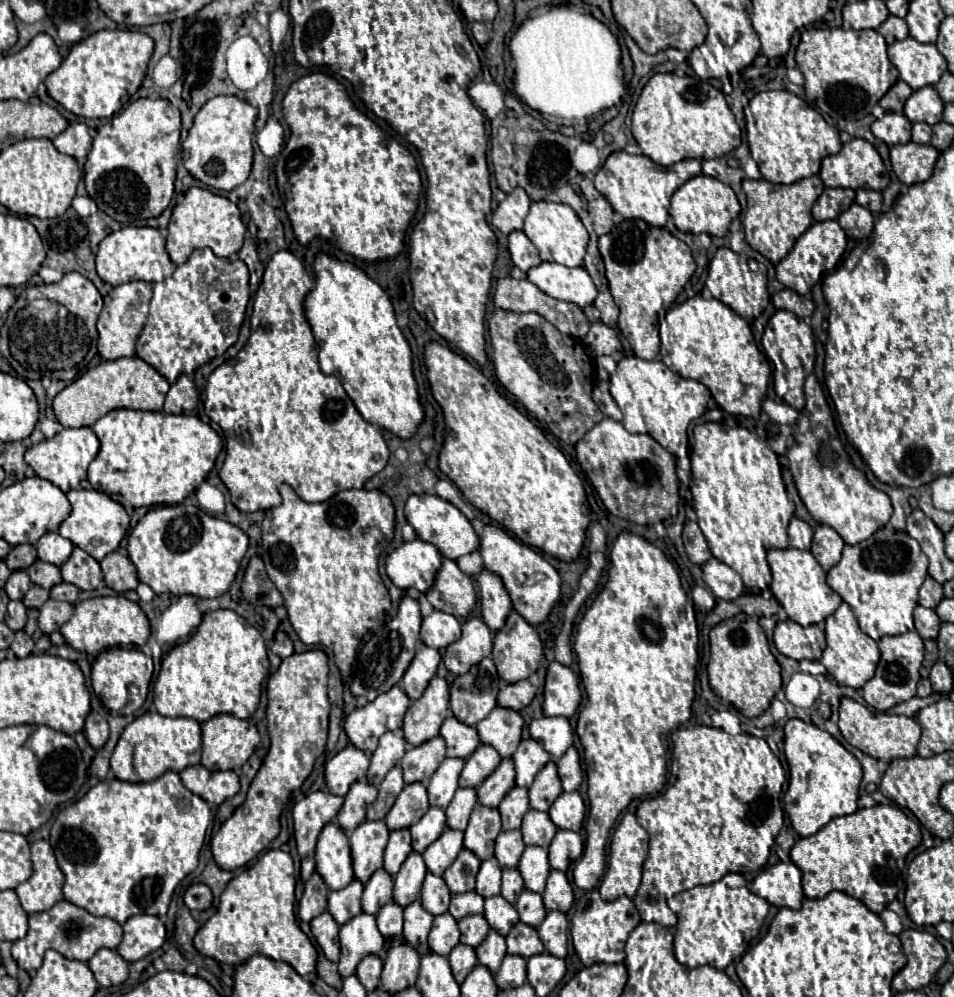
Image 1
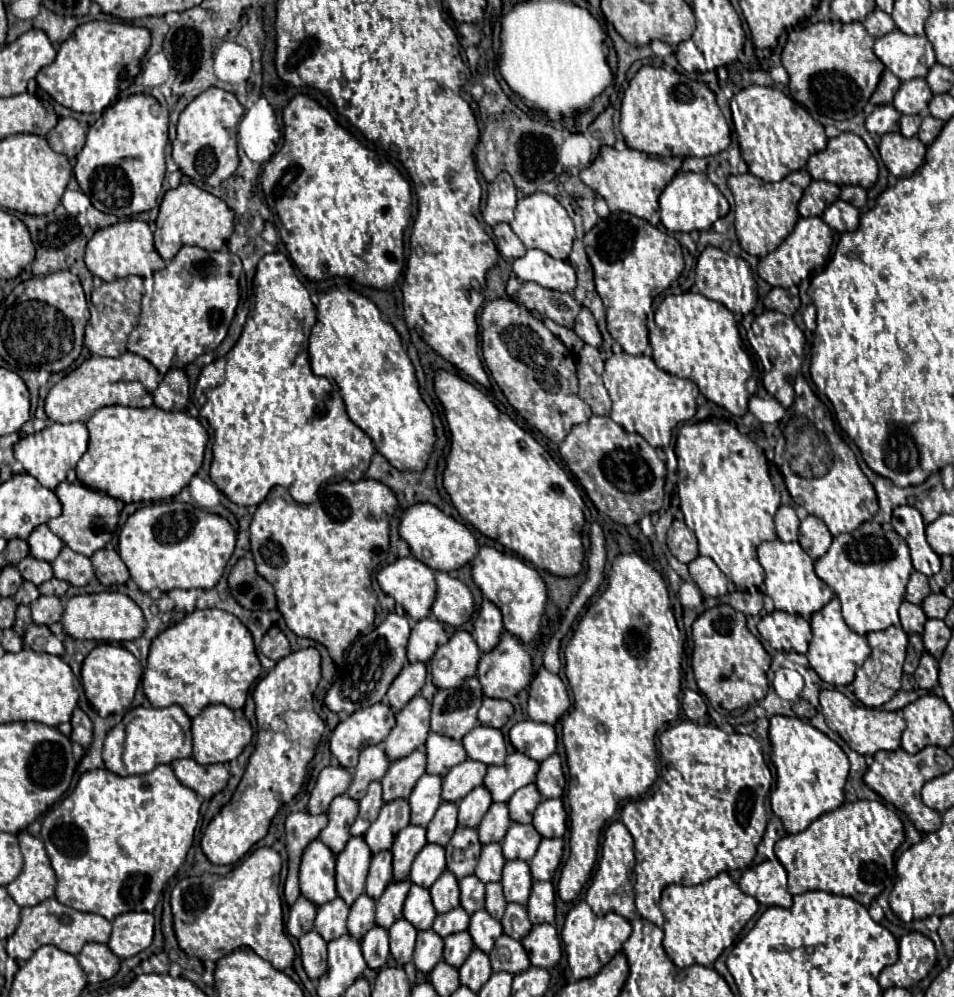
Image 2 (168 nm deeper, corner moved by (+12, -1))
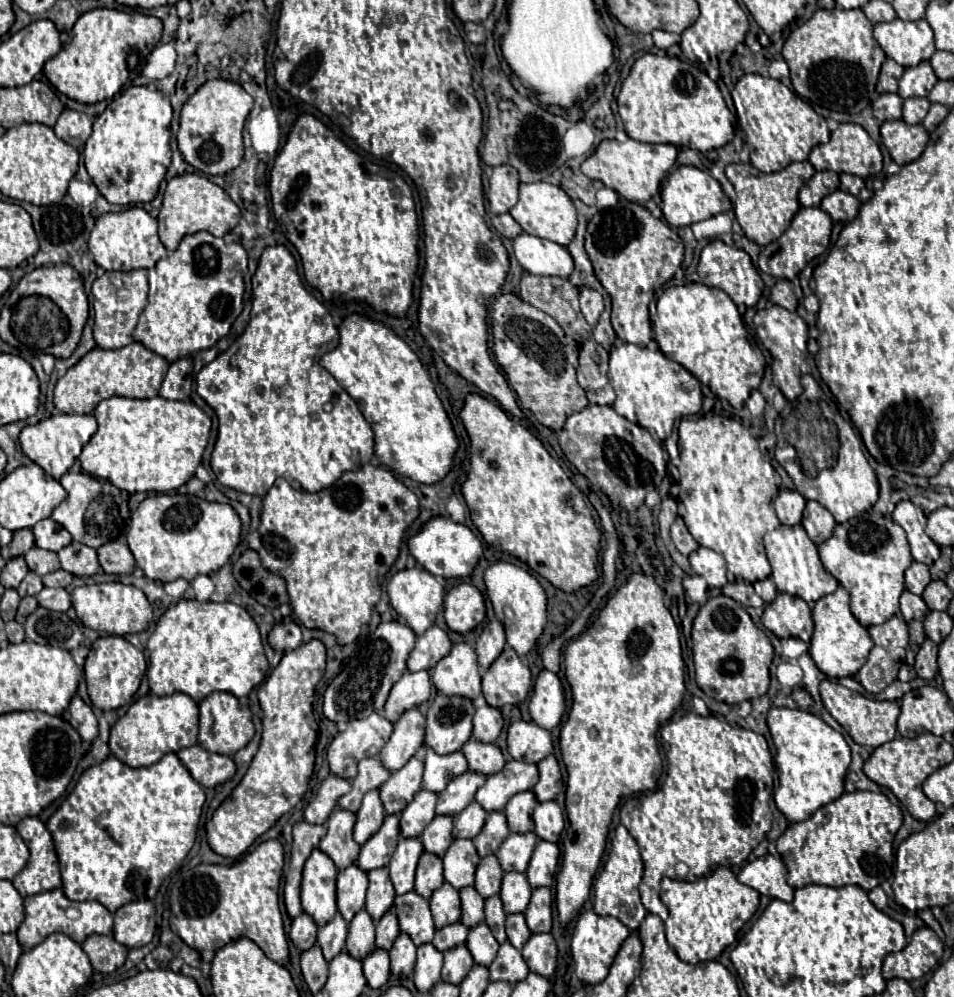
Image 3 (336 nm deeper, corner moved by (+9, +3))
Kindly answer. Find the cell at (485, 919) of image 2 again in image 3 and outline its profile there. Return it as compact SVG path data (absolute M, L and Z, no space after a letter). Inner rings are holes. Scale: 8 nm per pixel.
M479 923L477 927L469 929L467 949L469 949L475 965L489 967L491 961L495 959L495 953L497 953L497 949L499 949L499 943L495 941L493 933L489 931L489 927L487 927L485 923Z

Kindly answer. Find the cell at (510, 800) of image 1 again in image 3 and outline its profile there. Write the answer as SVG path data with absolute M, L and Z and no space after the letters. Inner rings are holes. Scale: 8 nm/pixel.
M493 811L487 815L485 827L481 829L481 833L473 839L475 841L475 849L479 857L487 857L491 853L495 853L499 849L499 845L507 839L509 835L509 827L507 827L507 819L501 811Z

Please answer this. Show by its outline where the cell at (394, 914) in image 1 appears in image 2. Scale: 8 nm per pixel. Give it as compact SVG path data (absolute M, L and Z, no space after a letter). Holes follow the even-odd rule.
M374 925L364 937L362 937L362 953L372 969L380 969L386 965L390 949L388 949L388 931L380 925Z

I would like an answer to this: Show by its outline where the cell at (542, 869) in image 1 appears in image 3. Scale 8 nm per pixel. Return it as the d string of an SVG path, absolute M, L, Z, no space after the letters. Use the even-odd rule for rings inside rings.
M505 873L501 883L501 901L505 913L523 913L531 899L531 887L523 873Z

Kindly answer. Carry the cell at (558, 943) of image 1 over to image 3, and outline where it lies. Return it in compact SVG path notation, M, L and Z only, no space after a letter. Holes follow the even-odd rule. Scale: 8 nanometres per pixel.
M551 933L531 935L531 939L521 949L521 955L531 973L537 973L547 979L553 975L557 965L557 945Z

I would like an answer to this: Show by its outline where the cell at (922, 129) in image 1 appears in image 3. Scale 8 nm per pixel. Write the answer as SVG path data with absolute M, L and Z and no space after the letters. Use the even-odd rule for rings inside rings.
M909 97L905 99L905 105L903 105L903 121L909 123L909 125L917 125L923 121L923 117L927 115L929 111L929 101L927 97Z

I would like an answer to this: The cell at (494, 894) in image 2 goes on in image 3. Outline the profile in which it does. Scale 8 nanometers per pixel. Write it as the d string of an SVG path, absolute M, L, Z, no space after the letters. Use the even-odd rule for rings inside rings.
M499 895L489 897L485 901L485 923L489 925L491 933L495 935L495 939L499 943L507 941L507 935L505 935L505 911L503 911Z

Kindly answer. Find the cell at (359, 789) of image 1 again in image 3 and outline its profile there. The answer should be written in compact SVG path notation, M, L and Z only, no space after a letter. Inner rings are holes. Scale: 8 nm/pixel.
M339 807L333 809L333 813L327 819L327 835L319 843L319 849L325 855L329 855L329 859L339 871L347 865L353 865L361 849L353 841L353 825L355 815L351 811L343 811Z

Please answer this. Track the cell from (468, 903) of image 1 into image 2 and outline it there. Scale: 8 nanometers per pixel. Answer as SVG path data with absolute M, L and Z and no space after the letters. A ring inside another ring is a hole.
M458 905L456 909L450 909L448 913L442 913L434 919L434 925L432 929L440 935L440 937L448 937L452 933L458 933L458 931L464 931L468 929L468 913L464 911L462 905Z

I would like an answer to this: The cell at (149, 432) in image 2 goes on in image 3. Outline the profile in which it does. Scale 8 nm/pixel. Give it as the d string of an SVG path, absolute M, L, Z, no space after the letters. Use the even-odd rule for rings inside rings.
M159 395L153 399L109 397L95 407L93 415L99 429L83 447L81 469L129 493L167 493L185 485L201 463L211 431L211 417L195 403L169 401Z

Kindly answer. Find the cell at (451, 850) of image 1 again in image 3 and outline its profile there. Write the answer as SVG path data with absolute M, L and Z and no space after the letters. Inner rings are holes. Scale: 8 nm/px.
M423 853L417 865L417 877L415 877L415 891L423 897L429 899L439 885L443 885L443 863L441 857L433 853Z

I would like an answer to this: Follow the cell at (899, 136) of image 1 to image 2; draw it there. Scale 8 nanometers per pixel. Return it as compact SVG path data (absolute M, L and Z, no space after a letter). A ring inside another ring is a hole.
M880 105L874 109L872 115L866 117L866 129L870 135L898 133L900 131L900 113L894 109L894 105Z

